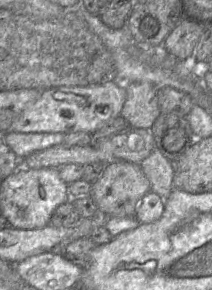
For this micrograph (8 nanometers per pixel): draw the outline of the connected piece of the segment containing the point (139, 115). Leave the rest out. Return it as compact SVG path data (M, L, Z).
M134 82L125 85L126 100L122 116L131 128L149 129L160 115L157 88L148 82Z

